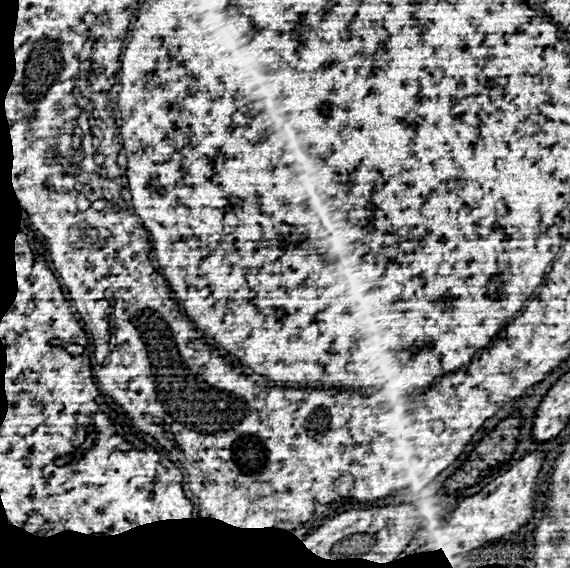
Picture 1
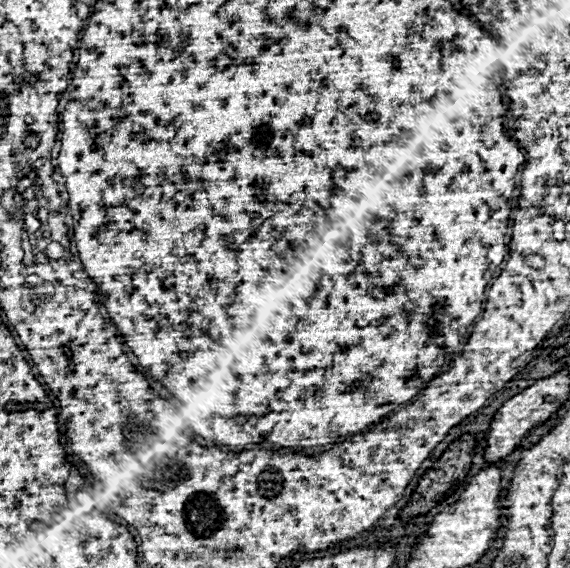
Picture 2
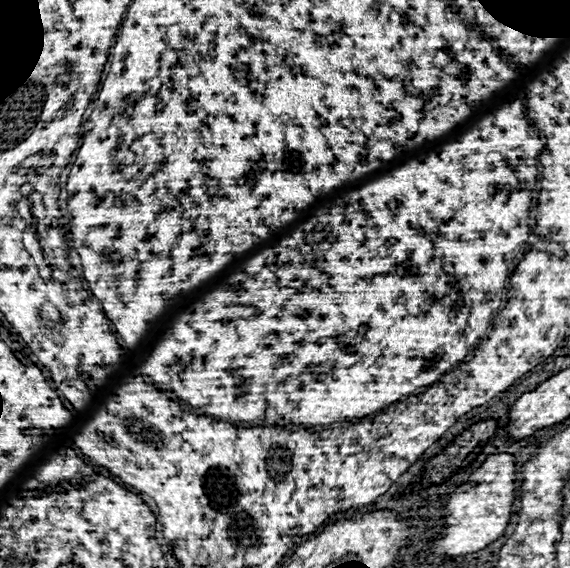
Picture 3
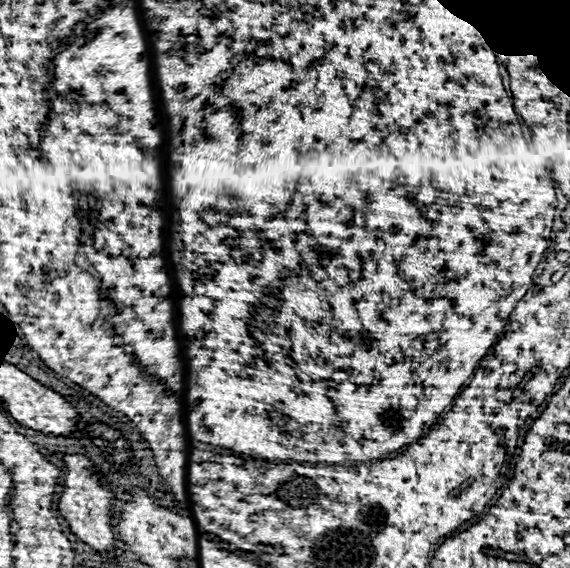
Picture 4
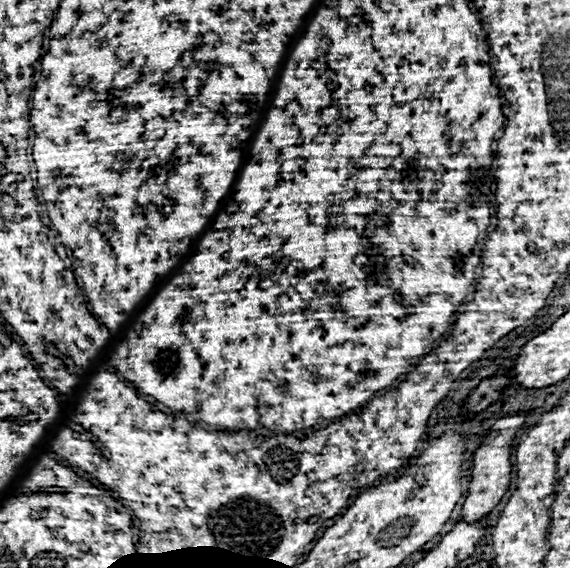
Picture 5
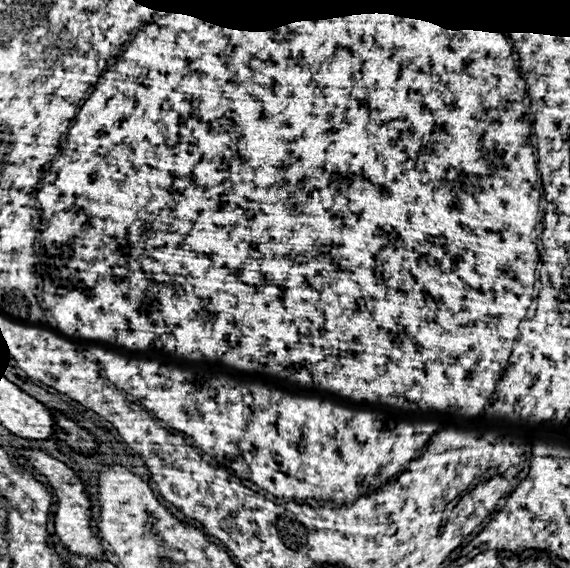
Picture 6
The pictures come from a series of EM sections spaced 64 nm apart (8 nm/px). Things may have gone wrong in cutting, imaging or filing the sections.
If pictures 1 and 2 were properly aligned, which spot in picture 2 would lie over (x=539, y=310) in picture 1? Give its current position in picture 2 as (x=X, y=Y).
(x=476, y=338)

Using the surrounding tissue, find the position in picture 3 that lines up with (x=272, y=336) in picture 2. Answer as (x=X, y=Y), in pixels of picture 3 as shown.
(x=288, y=309)

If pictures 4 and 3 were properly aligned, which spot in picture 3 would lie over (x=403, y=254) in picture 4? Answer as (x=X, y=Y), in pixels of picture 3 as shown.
(x=223, y=251)

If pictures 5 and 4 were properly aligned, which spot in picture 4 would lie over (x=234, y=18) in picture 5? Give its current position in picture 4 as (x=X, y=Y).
(x=352, y=60)

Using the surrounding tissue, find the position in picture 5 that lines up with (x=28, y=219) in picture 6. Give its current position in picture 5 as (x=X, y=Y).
(x=510, y=148)

